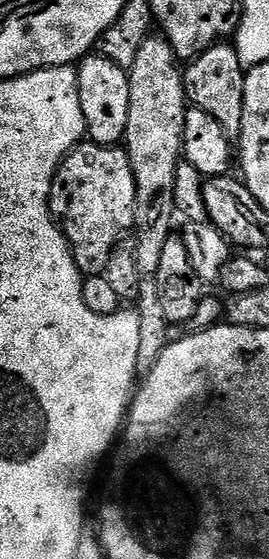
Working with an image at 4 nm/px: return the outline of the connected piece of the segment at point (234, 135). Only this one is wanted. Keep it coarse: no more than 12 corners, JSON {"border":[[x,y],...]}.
{"border":[[217,44],[182,70],[184,95],[240,136],[246,67]]}

